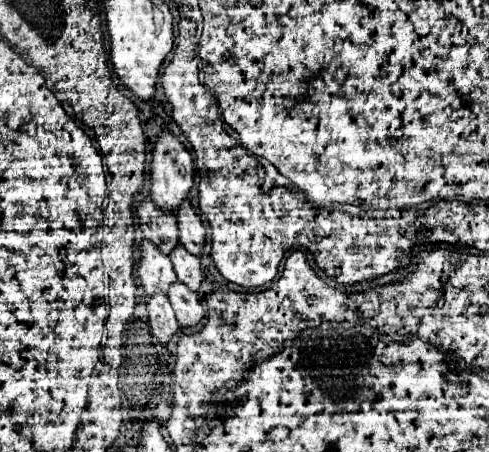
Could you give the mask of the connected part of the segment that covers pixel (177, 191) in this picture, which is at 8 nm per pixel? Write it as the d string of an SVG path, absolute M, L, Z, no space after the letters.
M168 128L162 130L162 134L156 142L156 148L152 152L150 182L152 182L150 198L164 212L176 214L176 210L182 206L182 202L188 200L188 196L190 196L190 188L194 184L194 162L192 162L190 154L186 152L186 148L180 144L180 140L176 136L172 136Z

